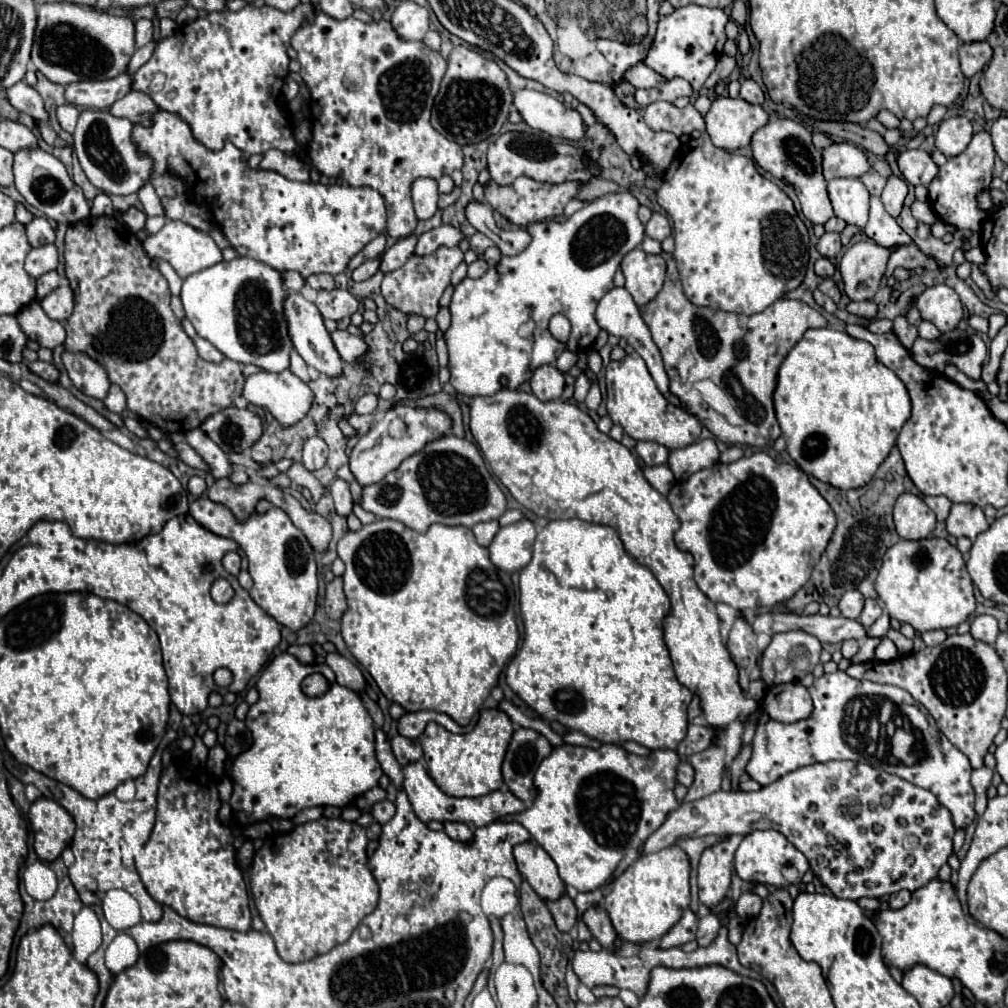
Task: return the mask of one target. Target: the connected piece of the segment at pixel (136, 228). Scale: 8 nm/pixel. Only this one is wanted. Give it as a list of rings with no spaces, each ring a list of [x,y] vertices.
[[[129,207],[127,211],[123,211],[121,213],[121,217],[119,217],[133,233],[139,233],[143,227],[145,227],[145,221],[147,221],[147,215],[143,213],[143,211],[139,211],[139,209],[135,209],[135,207]]]

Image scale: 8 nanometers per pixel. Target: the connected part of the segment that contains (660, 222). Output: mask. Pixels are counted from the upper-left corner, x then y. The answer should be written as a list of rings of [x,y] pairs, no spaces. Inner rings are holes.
[[[653,213],[653,217],[649,219],[649,223],[645,225],[645,233],[647,237],[651,239],[657,239],[657,241],[663,241],[665,237],[671,235],[671,225],[669,225],[669,219],[661,213]]]

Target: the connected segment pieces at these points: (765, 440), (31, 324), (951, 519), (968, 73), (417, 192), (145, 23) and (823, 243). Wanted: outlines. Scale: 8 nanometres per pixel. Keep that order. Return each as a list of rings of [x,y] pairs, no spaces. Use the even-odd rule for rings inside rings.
[[[667,253],[667,277],[663,291],[645,307],[641,307],[641,317],[649,327],[655,345],[659,347],[665,363],[665,371],[671,381],[671,393],[681,399],[681,407],[697,415],[703,427],[707,427],[719,441],[727,445],[751,445],[751,447],[769,447],[781,435],[775,409],[773,409],[773,391],[777,383],[777,369],[783,363],[787,351],[803,337],[807,329],[827,327],[825,317],[811,309],[803,301],[777,299],[765,311],[755,315],[731,315],[725,311],[715,311],[709,307],[693,305],[681,289],[677,267],[673,257]],[[685,351],[691,351],[697,357],[703,357],[707,363],[707,379],[719,385],[735,411],[745,419],[745,425],[729,425],[723,415],[711,409],[695,387],[687,381],[681,383],[677,373],[677,363]]]
[[[31,301],[25,309],[21,309],[17,313],[17,321],[23,333],[29,339],[37,341],[41,347],[53,349],[57,345],[63,345],[65,341],[63,325],[55,319],[49,319],[37,301]]]
[[[955,503],[951,507],[951,513],[947,517],[947,531],[955,537],[969,537],[975,541],[975,537],[989,529],[989,523],[981,511],[981,507],[969,505],[969,503]]]
[[[973,41],[973,43],[961,43],[959,45],[959,59],[961,59],[961,71],[965,77],[973,77],[977,71],[981,71],[993,57],[993,49],[987,41]]]
[[[419,177],[411,183],[411,195],[413,195],[413,207],[417,213],[417,219],[425,221],[435,215],[437,211],[437,181],[435,179],[425,179]]]
[[[139,19],[135,23],[135,45],[143,47],[153,39],[153,23],[151,19]]]
[[[825,233],[817,243],[817,251],[827,259],[833,259],[835,255],[839,255],[839,251],[841,251],[839,233]]]

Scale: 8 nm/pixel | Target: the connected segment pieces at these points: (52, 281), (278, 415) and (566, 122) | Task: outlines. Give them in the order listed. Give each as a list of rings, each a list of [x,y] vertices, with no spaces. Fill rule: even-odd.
[[[49,271],[49,273],[41,275],[41,277],[37,279],[37,297],[43,299],[43,297],[49,295],[57,285],[59,285],[59,275],[57,275],[57,271]]]
[[[289,369],[281,371],[281,373],[269,373],[269,371],[259,371],[251,377],[245,379],[245,387],[243,387],[243,397],[261,409],[267,409],[281,427],[291,427],[297,421],[301,421],[311,405],[313,405],[313,391],[309,389],[309,385],[305,381],[301,381],[297,375],[293,375]]]
[[[527,89],[515,91],[515,107],[529,127],[549,133],[551,137],[579,141],[585,135],[581,115],[551,95]]]

